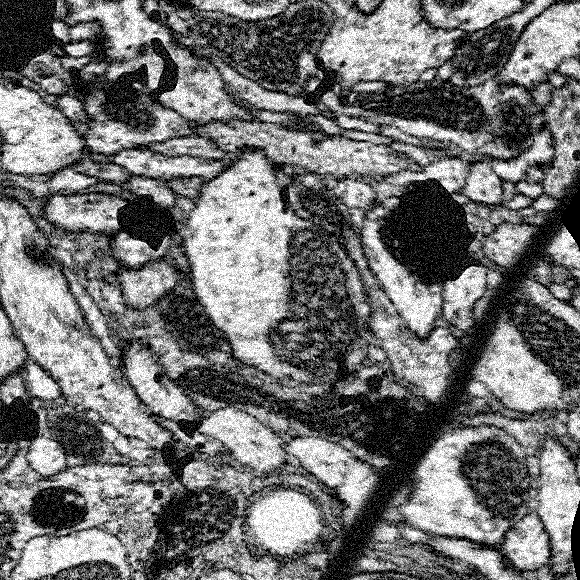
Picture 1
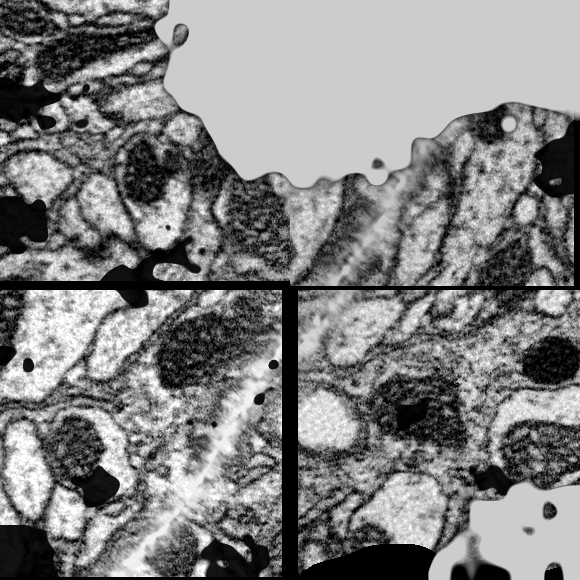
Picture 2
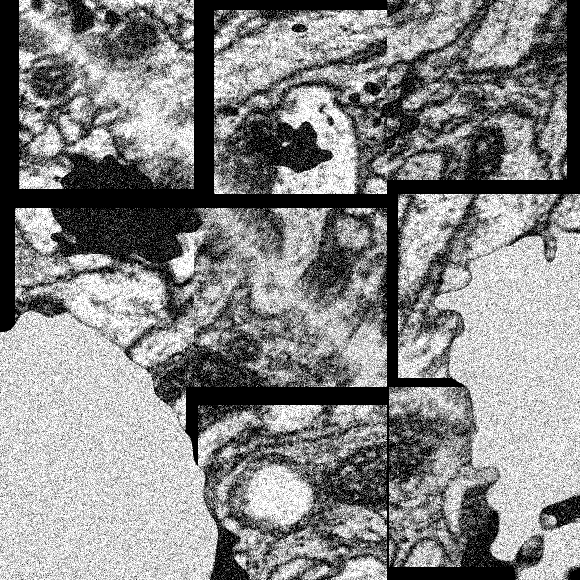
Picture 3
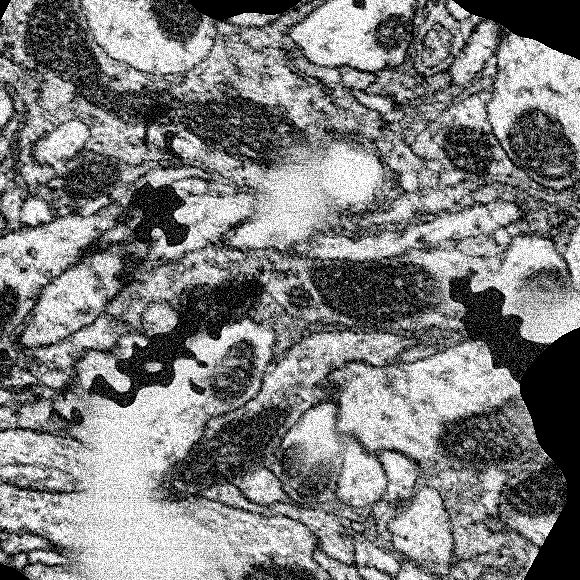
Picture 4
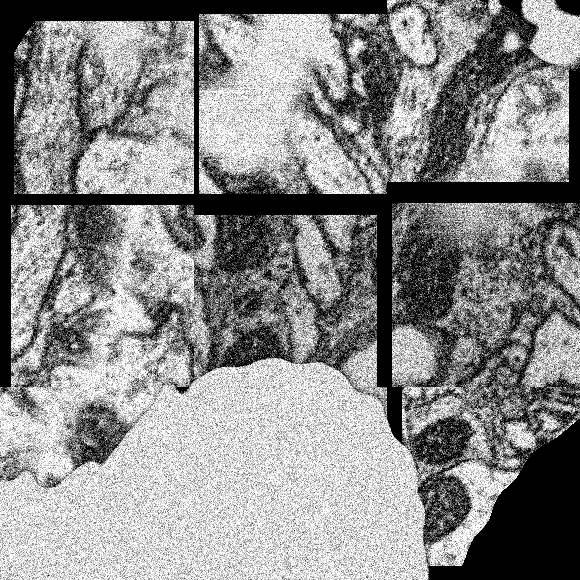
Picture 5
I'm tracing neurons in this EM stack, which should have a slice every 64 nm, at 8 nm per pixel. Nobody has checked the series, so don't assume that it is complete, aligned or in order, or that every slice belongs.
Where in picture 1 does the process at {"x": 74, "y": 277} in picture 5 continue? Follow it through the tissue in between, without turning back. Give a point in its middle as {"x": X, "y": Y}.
{"x": 353, "y": 194}

